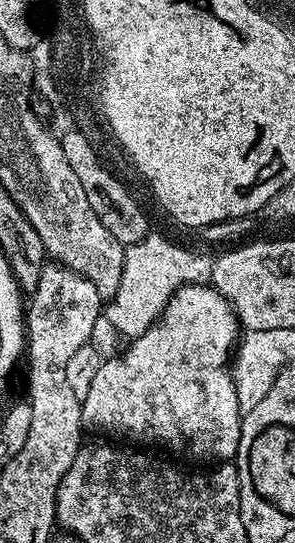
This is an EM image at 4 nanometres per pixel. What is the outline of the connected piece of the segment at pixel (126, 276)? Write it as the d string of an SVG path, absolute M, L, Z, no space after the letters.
M148 234L141 242L126 249L117 272L119 285L106 305L105 315L113 326L117 326L120 337L134 338L145 334L145 330L149 330L163 315L163 308L171 300L171 295L184 284L196 283L202 272L203 275L210 273L212 263L210 255L207 257L199 252L190 252L163 236Z

